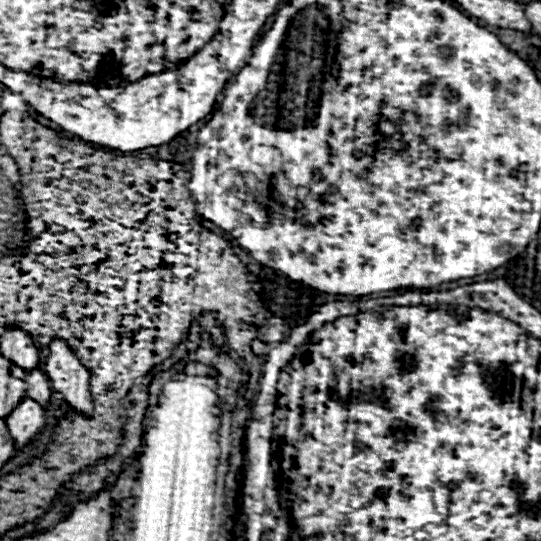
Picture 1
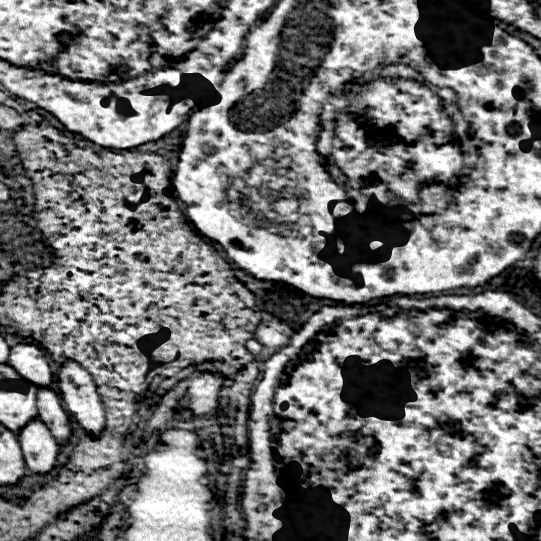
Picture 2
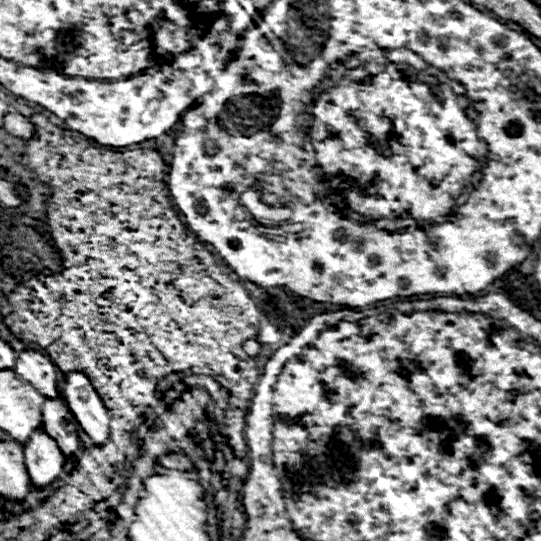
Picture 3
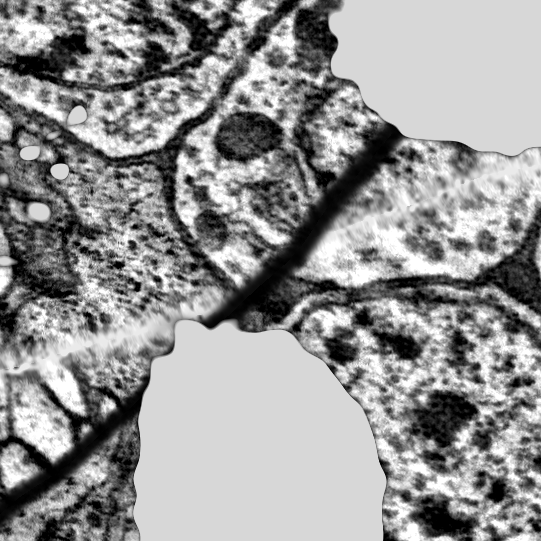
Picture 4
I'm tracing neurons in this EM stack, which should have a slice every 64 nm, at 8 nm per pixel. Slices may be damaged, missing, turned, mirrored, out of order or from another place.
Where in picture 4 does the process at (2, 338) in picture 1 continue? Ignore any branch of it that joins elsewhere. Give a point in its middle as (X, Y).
(63, 383)

